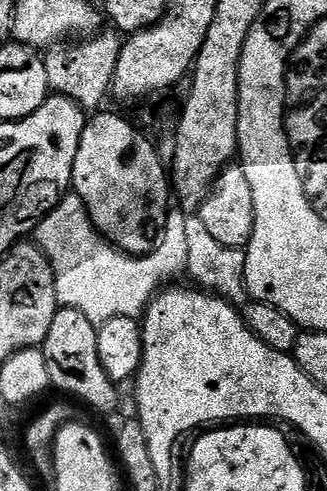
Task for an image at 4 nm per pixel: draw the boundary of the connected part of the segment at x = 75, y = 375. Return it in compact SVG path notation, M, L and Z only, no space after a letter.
M64 306L53 316L49 336L45 336L41 349L47 361L52 387L56 391L64 390L95 410L111 410L114 406L116 409L120 405L121 394L115 391L118 390L116 383L112 382L101 364L97 350L98 335L96 323L91 322L85 312Z

